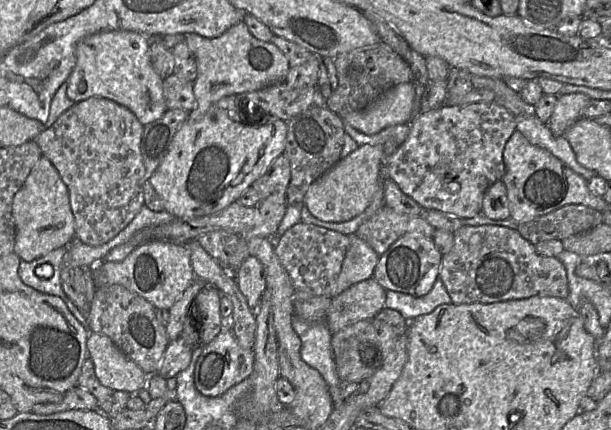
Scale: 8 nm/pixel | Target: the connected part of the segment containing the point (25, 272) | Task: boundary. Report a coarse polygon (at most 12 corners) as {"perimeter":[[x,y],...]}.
{"perimeter":[[67,247],[32,262],[21,260],[18,275],[33,289],[61,298],[87,327],[62,288],[60,265]]}

